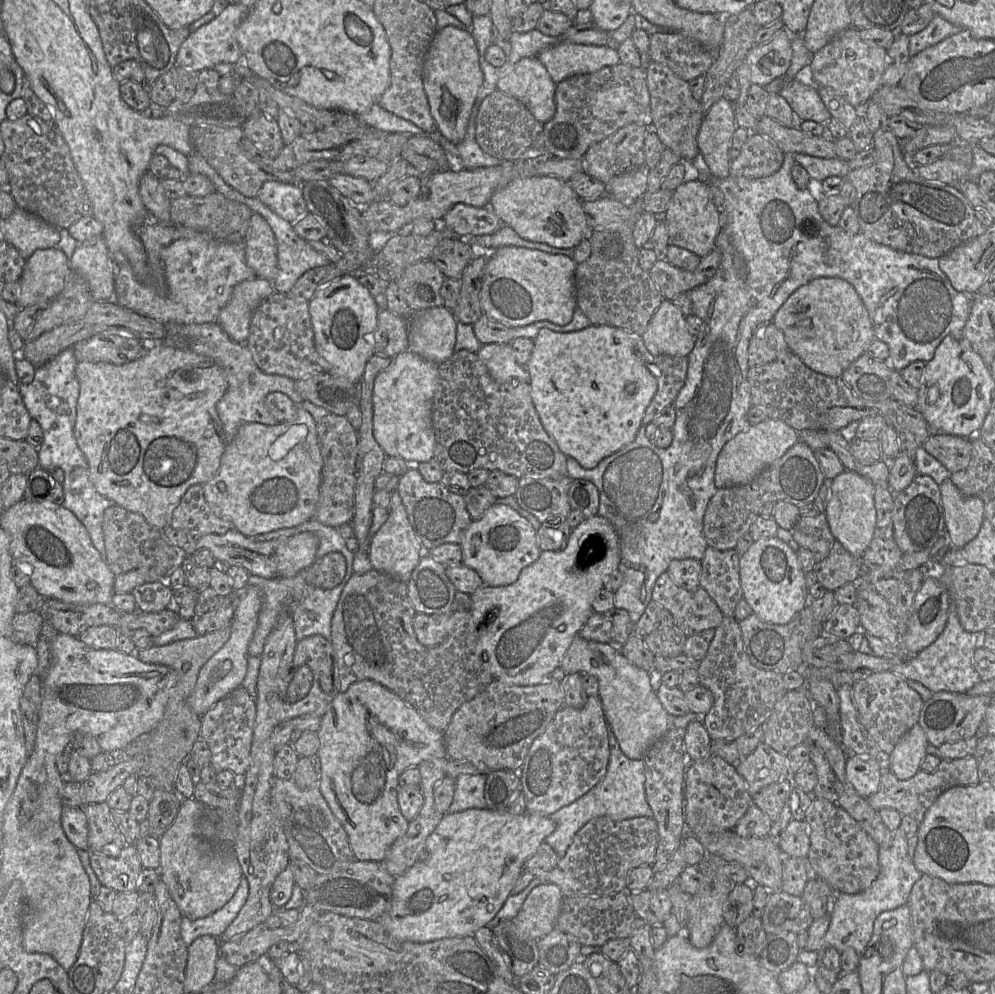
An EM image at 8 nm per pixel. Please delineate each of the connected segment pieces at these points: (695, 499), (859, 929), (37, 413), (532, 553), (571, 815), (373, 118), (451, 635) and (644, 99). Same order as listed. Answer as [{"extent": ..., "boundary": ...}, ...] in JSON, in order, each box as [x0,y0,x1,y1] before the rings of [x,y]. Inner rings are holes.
[{"extent":[566,153,974,625],"boundary":[[[784,153],[781,168],[771,176],[748,179],[729,175],[721,179],[710,173],[701,154],[690,162],[685,161],[688,179],[702,178],[724,193],[727,224],[716,238],[715,249],[720,250],[722,260],[715,275],[687,293],[692,302],[692,313],[702,319],[703,325],[687,356],[685,383],[673,403],[676,420],[671,429],[672,443],[667,448],[657,447],[646,437],[646,425],[642,424],[630,444],[602,459],[593,469],[584,469],[572,457],[566,459],[570,478],[588,480],[597,487],[600,495],[597,515],[609,520],[619,536],[621,560],[618,570],[623,575],[623,582],[614,593],[614,607],[626,610],[635,625],[652,600],[656,580],[667,571],[670,562],[687,558],[701,561],[709,547],[703,534],[703,518],[710,499],[718,490],[714,482],[718,455],[729,440],[752,426],[747,418],[753,406],[748,381],[750,340],[758,324],[771,322],[795,290],[820,277],[837,277],[849,282],[868,311],[875,339],[888,346],[888,363],[897,372],[915,361],[929,362],[946,336],[956,340],[963,338],[974,294],[955,290],[941,271],[939,259],[894,250],[871,241],[862,233],[850,235],[838,225],[828,224],[829,228],[822,228],[818,223],[824,221],[818,210],[818,201],[809,189],[799,189],[792,178],[795,164],[794,155]],[[734,252],[739,253],[747,264],[746,279],[740,278],[734,268]]]},{"extent":[797,827,923,977],"boundary":[[[901,827],[892,833],[890,847],[879,847],[879,866],[878,877],[864,891],[856,894],[837,893],[822,948],[819,951],[800,950],[797,962],[807,966],[809,977],[814,977],[817,967],[822,964],[822,953],[826,948],[832,947],[841,953],[847,948],[853,948],[861,955],[872,937],[877,916],[907,904],[913,885],[923,875],[908,856],[907,836]]]},{"extent":[19,347,115,560],"boundary":[[[73,347],[61,351],[55,358],[36,368],[31,383],[19,383],[19,393],[32,419],[40,424],[43,442],[38,448],[39,467],[48,470],[60,467],[64,471],[62,483],[64,492],[63,506],[70,510],[86,528],[92,544],[106,560],[106,550],[102,530],[104,511],[115,505],[96,490],[89,472],[88,462],[74,436],[77,416],[79,383],[75,374],[78,360]]]},{"extent":[459,504,541,587],"boundary":[[[503,504],[493,505],[479,520],[474,520],[459,544],[462,564],[475,570],[483,586],[500,587],[513,584],[521,571],[541,554],[537,531],[518,512]]]},{"extent":[545,726,653,857],"boundary":[[[609,726],[608,740],[610,757],[606,774],[601,781],[577,800],[562,807],[549,817],[556,824],[556,829],[545,838],[559,857],[566,854],[577,832],[590,820],[600,816],[606,816],[615,821],[631,819],[635,817],[653,818],[653,811],[649,806],[645,793],[645,761],[628,758],[621,750],[620,744]]]},{"extent":[356,103,424,135],"boundary":[[[377,103],[364,113],[356,115],[365,125],[385,132],[409,132],[413,135],[423,135],[424,131],[414,123],[396,116]]]},{"extent":[331,569,494,733],"boundary":[[[374,569],[362,575],[352,575],[342,591],[331,621],[331,645],[337,657],[339,692],[345,692],[358,681],[377,682],[414,708],[429,726],[443,733],[457,709],[483,692],[494,677],[488,663],[480,657],[478,627],[470,611],[451,613],[447,639],[433,648],[418,642],[413,628],[416,614],[408,597],[407,583]]]},{"extent":[543,63,653,159],"boundary":[[[619,63],[594,73],[574,75],[556,84],[556,112],[550,121],[543,124],[546,151],[555,158],[582,159],[590,146],[614,134],[625,125],[639,123],[650,127],[653,121],[646,75],[646,70],[641,67],[635,68]]]}]

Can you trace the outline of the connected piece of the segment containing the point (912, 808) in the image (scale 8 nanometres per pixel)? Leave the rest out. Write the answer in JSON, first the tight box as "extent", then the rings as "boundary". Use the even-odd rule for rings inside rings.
{"extent":[867,756,979,825],"boundary":[[[974,756],[961,759],[941,760],[938,768],[928,773],[919,770],[908,780],[899,780],[891,771],[884,771],[880,788],[876,794],[867,798],[869,805],[876,811],[883,808],[894,809],[902,816],[912,816],[920,825],[926,811],[946,790],[956,786],[970,786],[979,784],[978,765]]]}

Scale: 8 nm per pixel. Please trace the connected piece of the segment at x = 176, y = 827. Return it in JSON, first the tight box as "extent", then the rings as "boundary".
{"extent":[159,799,243,917],"boundary":[[[195,799],[182,800],[172,825],[159,838],[159,877],[166,884],[182,917],[206,917],[226,904],[236,892],[243,875],[235,852],[208,850],[198,834],[198,821],[207,807]]]}

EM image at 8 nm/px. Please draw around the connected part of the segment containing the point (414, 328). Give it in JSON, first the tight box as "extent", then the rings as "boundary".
{"extent":[403,306,457,365],"boundary":[[[444,306],[403,317],[408,325],[408,349],[437,365],[455,353],[457,320]]]}

